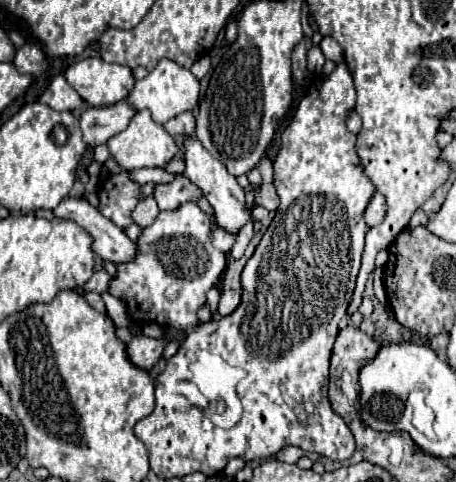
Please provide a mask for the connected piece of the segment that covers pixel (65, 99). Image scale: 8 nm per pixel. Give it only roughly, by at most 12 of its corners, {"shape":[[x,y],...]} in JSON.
{"shape":[[61,73],[39,101],[55,111],[85,105]]}

